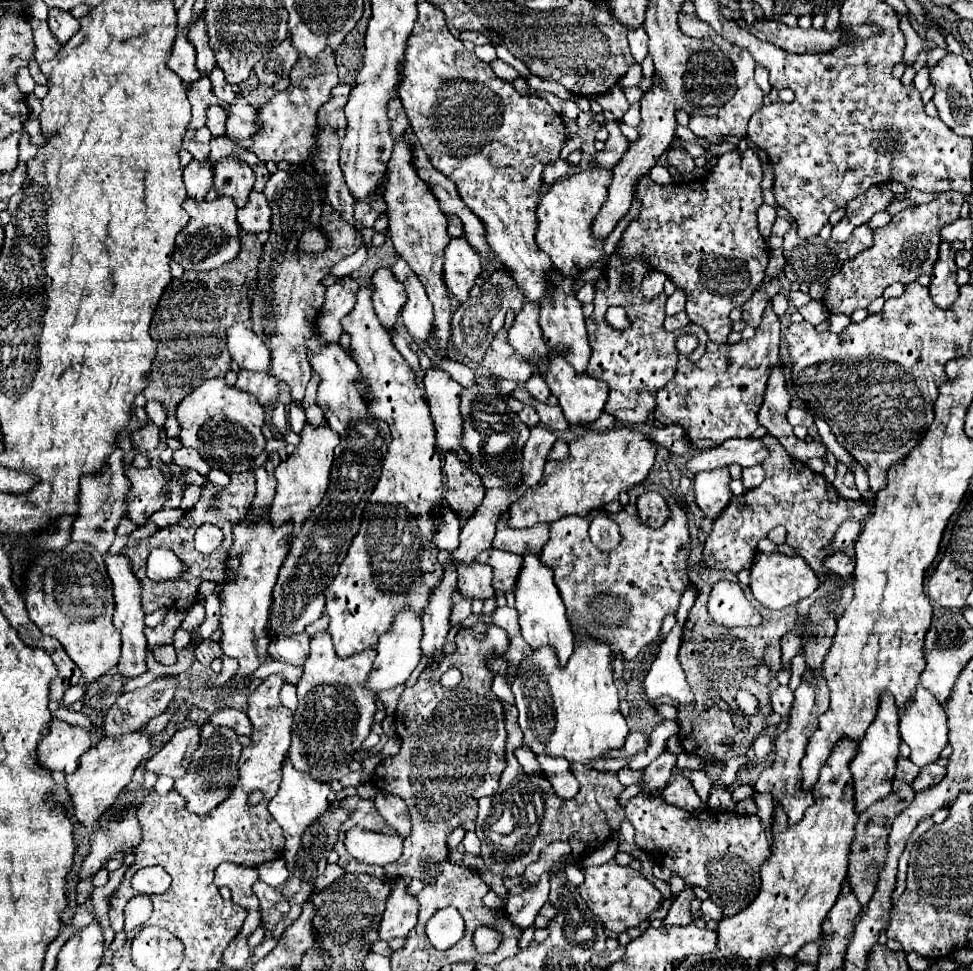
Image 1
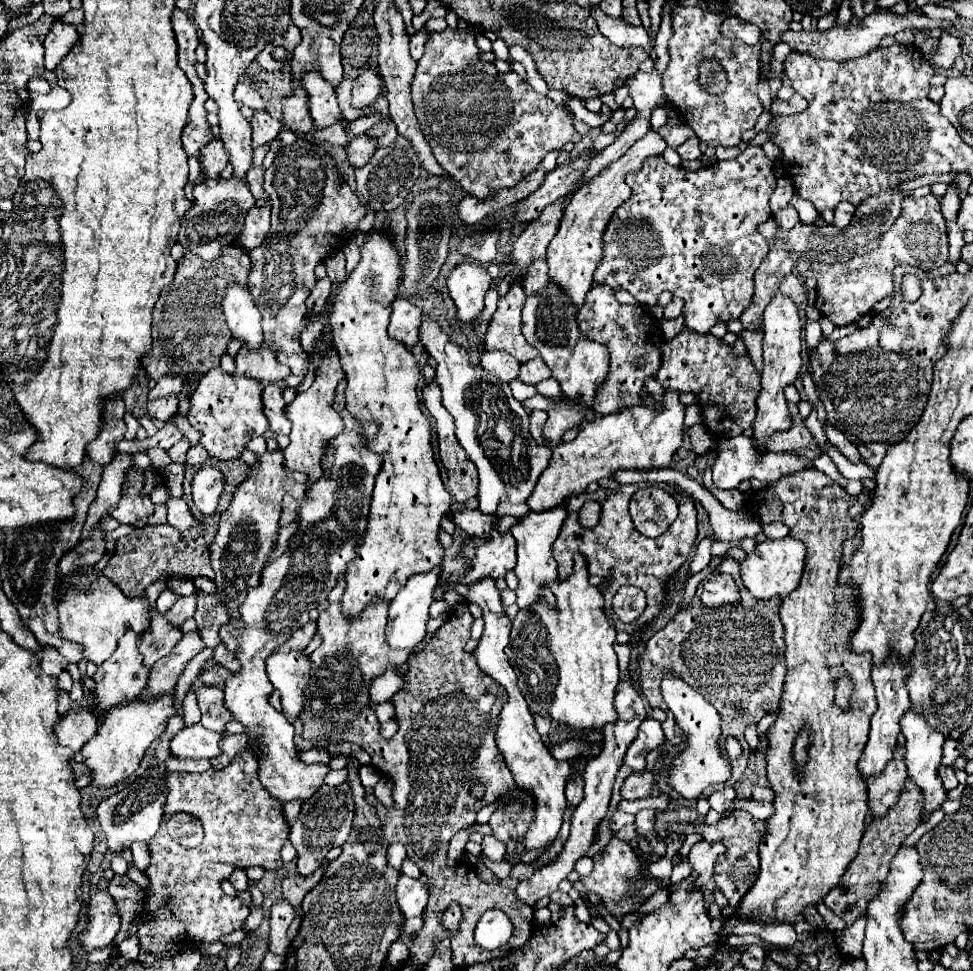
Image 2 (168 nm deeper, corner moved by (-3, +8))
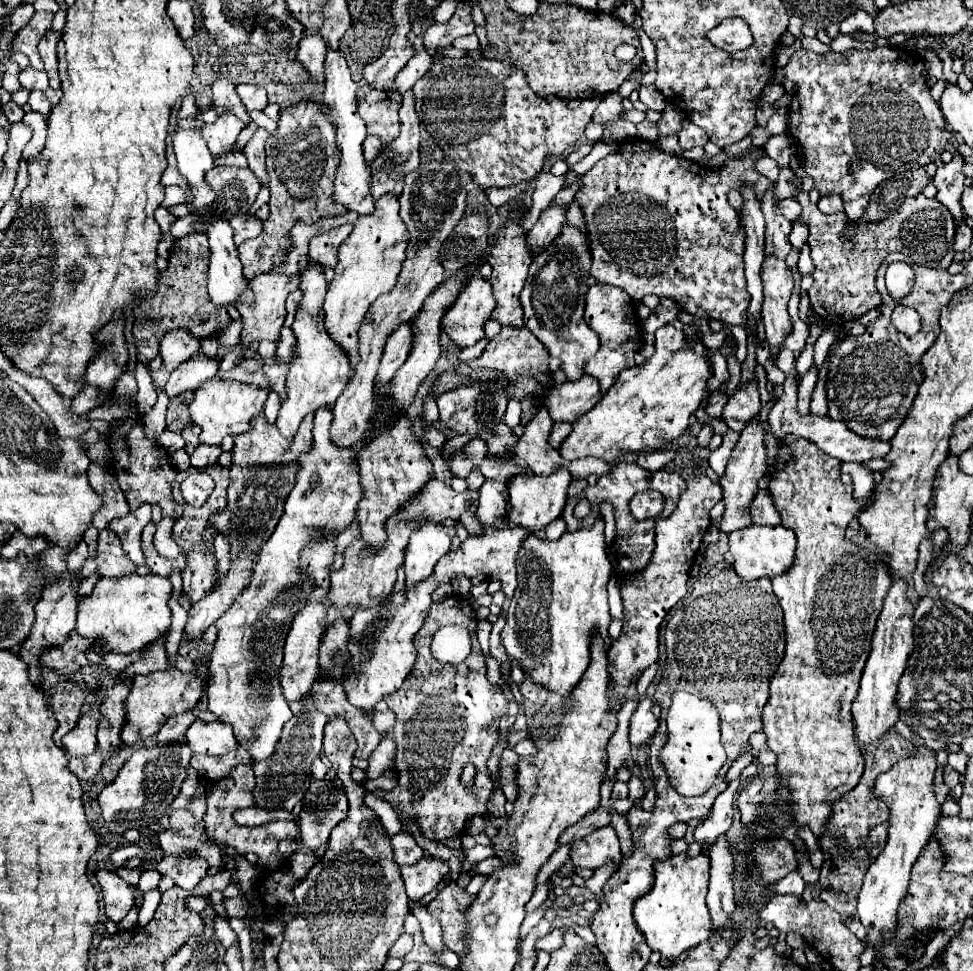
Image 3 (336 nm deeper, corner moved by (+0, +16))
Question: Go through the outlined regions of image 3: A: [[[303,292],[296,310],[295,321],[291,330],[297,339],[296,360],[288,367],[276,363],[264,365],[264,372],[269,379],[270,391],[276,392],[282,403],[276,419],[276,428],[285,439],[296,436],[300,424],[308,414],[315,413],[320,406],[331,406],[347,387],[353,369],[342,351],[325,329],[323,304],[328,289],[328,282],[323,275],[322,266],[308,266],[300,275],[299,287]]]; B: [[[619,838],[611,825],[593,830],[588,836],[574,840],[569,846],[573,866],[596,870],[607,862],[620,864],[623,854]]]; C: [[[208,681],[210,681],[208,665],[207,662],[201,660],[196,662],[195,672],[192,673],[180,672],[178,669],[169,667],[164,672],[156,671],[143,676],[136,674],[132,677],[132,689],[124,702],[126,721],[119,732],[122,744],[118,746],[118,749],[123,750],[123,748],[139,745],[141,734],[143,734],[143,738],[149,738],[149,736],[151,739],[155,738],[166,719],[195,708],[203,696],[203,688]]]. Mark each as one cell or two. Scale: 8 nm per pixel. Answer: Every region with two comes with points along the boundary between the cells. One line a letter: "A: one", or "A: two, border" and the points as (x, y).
A: two, border (288, 367), (285, 381), (287, 396), (284, 403)
B: one
C: one

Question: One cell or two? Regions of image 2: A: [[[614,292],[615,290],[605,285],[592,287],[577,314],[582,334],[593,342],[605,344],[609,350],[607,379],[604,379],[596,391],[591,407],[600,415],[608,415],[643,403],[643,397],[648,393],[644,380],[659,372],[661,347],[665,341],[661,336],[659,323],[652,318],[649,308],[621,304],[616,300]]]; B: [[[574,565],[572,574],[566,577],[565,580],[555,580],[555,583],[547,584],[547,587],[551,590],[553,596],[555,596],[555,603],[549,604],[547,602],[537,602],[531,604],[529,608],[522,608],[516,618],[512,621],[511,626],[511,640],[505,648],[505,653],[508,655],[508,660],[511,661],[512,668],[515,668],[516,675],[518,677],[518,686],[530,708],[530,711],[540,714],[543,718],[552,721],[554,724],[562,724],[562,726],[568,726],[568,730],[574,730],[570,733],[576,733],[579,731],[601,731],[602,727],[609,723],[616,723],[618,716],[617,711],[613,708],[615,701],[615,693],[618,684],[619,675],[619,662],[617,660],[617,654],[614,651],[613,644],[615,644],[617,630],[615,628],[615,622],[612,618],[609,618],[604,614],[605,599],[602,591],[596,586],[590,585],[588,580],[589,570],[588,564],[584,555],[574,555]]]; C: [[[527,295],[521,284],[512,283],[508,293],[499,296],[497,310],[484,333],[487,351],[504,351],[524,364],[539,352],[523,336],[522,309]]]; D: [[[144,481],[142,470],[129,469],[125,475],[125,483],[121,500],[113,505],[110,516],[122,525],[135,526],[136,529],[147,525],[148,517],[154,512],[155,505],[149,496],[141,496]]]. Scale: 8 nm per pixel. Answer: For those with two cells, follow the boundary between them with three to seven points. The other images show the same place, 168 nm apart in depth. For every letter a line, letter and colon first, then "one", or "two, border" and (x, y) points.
A: one
B: one
C: one
D: one

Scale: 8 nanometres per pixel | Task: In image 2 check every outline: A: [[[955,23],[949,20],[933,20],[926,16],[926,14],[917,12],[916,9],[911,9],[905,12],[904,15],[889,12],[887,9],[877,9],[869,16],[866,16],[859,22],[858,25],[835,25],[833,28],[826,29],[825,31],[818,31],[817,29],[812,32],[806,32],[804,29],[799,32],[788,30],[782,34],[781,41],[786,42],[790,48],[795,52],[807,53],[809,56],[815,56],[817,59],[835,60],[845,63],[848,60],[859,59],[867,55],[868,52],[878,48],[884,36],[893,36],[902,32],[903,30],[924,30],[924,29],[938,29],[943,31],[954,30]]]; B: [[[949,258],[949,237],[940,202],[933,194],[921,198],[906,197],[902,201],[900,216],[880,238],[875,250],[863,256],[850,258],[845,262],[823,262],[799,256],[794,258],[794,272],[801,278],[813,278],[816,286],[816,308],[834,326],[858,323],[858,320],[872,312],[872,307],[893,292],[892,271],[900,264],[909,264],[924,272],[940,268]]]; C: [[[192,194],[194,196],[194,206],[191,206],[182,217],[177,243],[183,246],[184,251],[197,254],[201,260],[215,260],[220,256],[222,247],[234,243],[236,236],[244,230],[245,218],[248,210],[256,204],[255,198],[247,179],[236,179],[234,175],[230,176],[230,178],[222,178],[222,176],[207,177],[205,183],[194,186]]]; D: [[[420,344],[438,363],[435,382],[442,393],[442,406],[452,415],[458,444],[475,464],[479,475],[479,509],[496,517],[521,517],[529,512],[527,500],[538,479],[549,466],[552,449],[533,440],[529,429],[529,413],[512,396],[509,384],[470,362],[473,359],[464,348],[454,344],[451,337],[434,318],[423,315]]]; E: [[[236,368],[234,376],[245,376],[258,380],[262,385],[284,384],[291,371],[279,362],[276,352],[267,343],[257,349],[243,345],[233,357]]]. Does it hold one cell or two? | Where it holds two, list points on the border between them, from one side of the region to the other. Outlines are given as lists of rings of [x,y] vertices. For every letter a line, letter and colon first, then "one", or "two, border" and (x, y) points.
A: one
B: one
C: one
D: one
E: one

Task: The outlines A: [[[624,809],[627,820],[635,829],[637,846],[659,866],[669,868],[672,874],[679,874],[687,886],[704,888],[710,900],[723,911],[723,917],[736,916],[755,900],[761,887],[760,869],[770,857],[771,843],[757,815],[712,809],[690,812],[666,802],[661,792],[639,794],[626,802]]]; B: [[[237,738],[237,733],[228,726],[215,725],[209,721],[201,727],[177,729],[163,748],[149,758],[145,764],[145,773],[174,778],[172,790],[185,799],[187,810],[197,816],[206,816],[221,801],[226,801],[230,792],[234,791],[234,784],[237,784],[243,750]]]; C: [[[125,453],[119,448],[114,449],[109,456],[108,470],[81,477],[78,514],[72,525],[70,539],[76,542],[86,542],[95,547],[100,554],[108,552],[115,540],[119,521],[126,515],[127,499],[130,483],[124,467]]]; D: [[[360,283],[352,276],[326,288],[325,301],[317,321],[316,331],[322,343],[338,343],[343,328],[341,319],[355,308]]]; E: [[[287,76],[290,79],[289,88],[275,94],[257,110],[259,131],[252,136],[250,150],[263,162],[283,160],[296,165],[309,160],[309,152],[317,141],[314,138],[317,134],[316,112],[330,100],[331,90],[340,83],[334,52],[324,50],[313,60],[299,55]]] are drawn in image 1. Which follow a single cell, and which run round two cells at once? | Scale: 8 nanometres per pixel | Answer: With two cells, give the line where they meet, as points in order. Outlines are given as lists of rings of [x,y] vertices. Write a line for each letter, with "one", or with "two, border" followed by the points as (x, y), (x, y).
A: one
B: two, border (200, 727), (199, 742), (196, 749), (190, 755), (186, 770), (175, 779)
C: one
D: one
E: one

